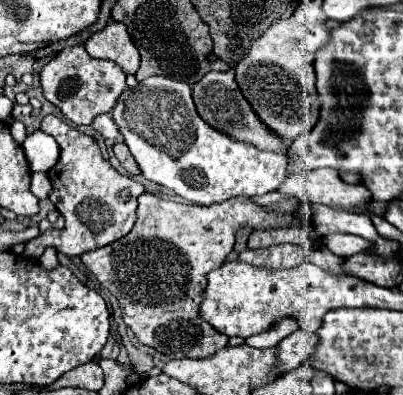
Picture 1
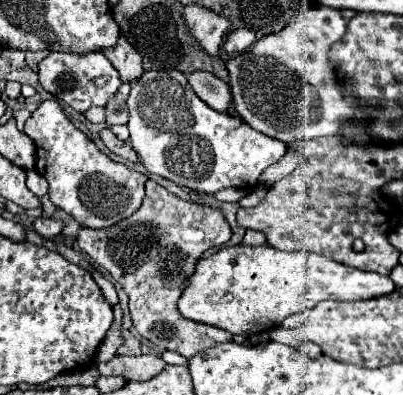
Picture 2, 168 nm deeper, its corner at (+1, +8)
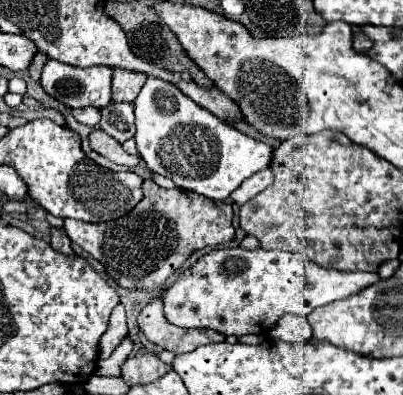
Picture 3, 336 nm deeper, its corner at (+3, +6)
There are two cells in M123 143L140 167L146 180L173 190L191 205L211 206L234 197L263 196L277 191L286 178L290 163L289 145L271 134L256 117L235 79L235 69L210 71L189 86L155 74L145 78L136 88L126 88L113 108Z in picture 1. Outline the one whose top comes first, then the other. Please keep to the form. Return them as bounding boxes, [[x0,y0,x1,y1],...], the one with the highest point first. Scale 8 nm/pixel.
[[191,69,290,158],[113,74,290,206]]

